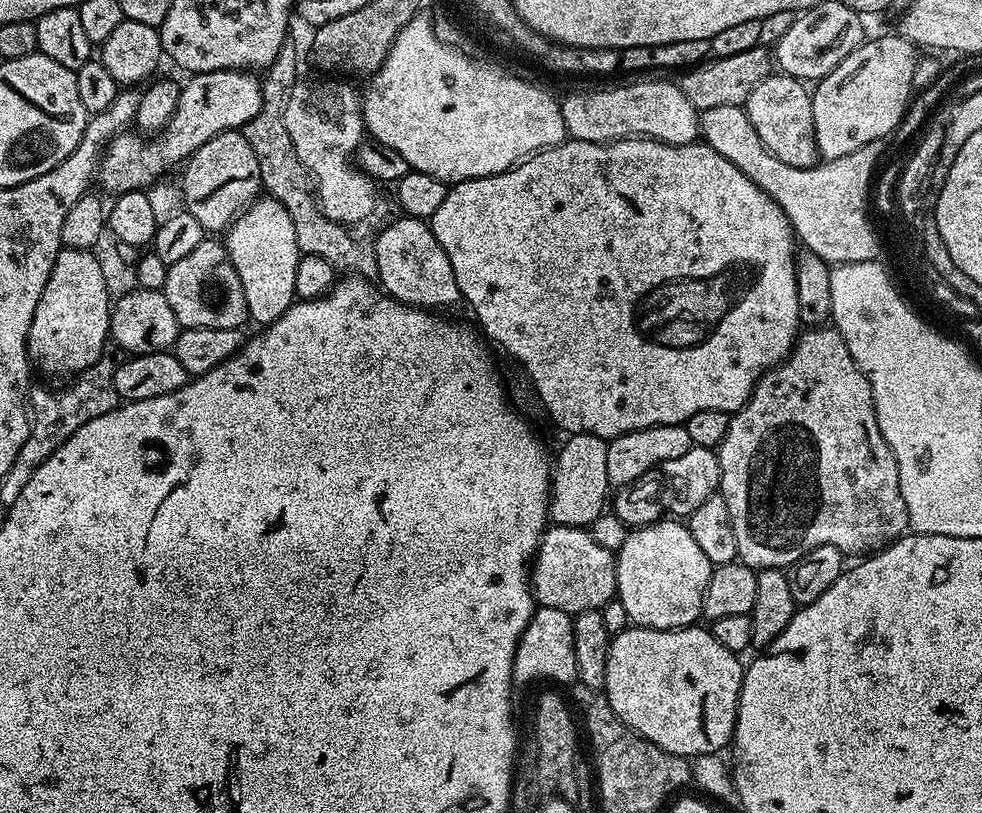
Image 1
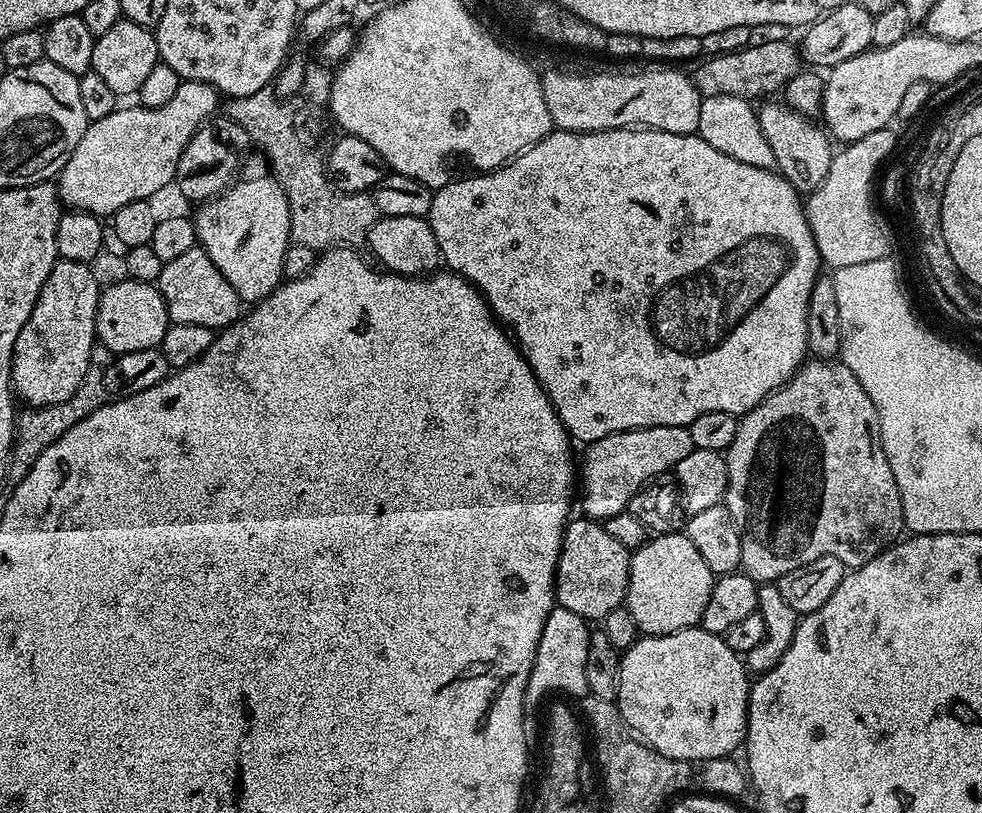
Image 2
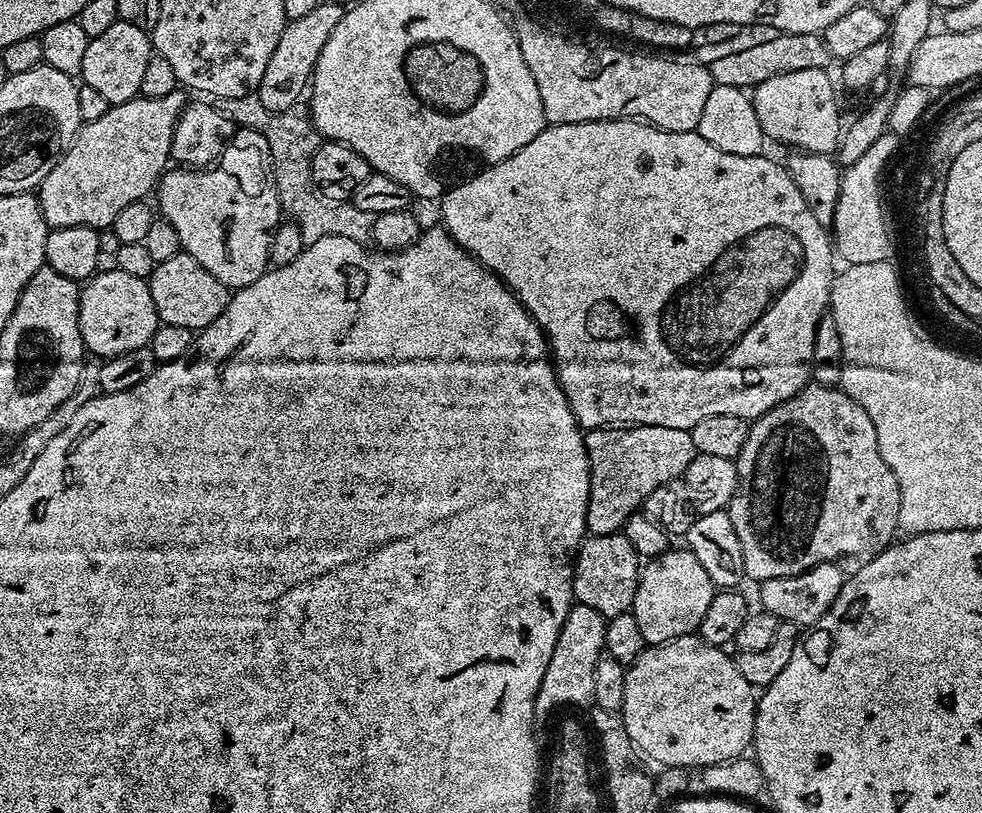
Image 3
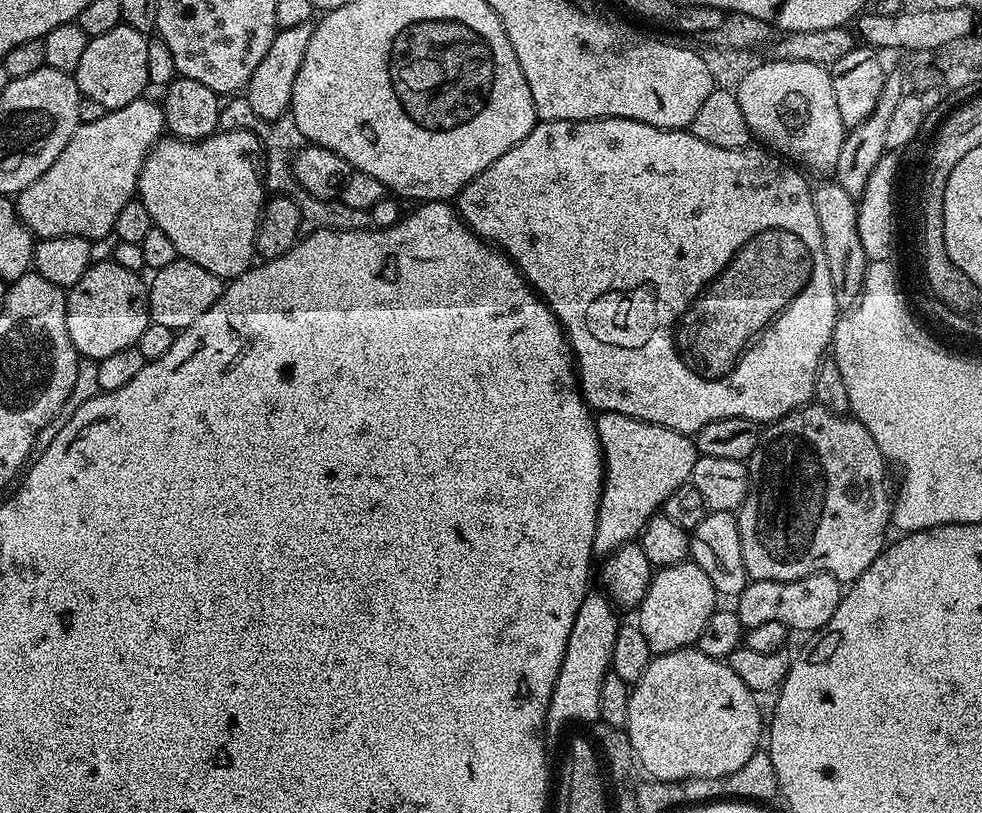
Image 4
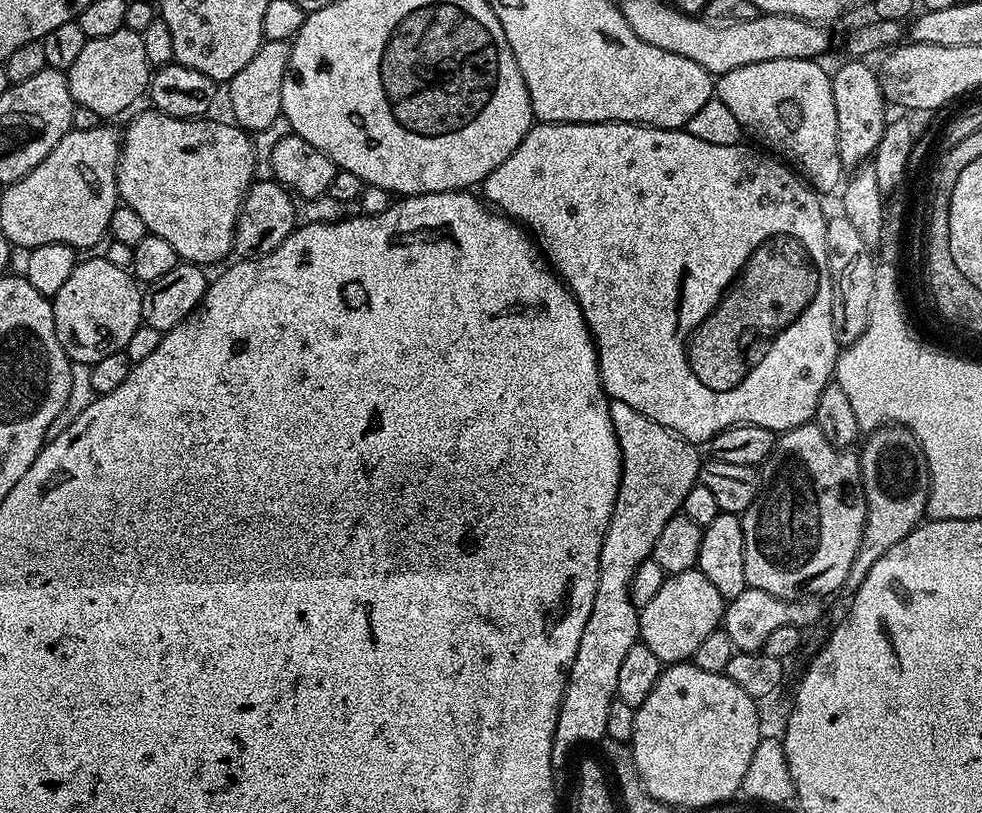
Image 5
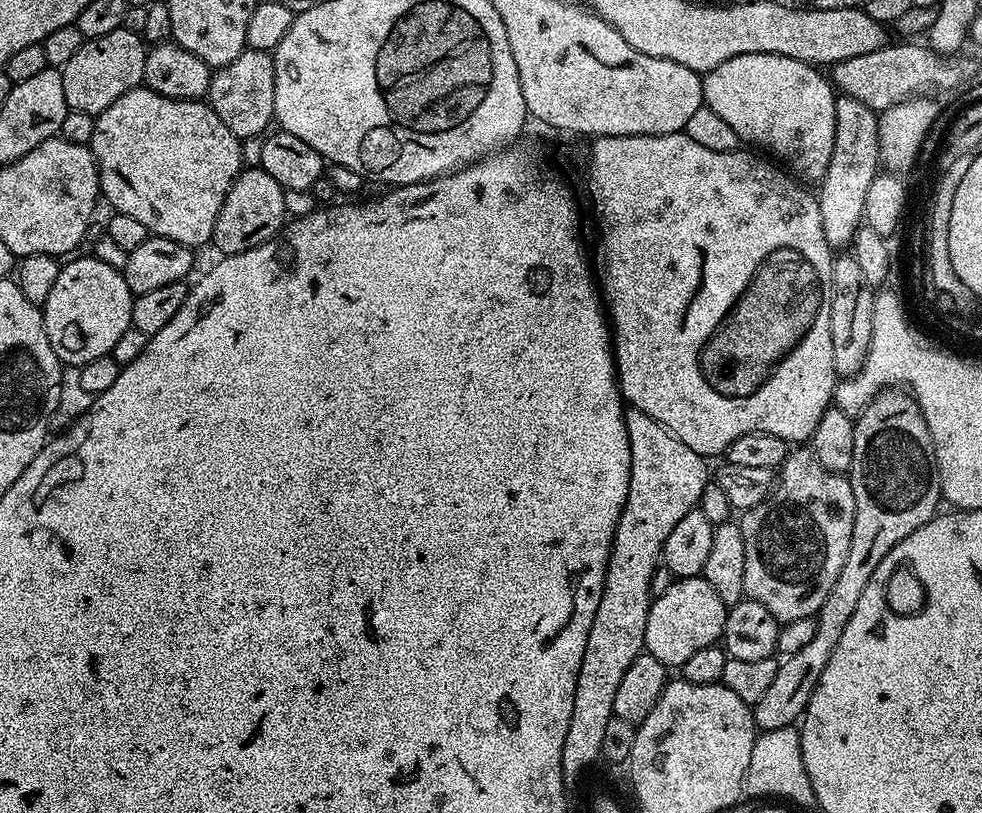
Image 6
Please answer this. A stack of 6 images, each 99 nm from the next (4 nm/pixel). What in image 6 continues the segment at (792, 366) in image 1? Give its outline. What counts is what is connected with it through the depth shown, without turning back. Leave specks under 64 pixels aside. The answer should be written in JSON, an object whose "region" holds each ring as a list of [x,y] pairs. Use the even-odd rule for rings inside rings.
{"region":[[[807,447],[797,448],[800,448],[797,452],[796,449],[789,451],[780,465],[778,483],[772,495],[758,506],[747,509],[741,515],[744,517],[738,520],[746,542],[744,595],[754,602],[762,602],[762,606],[766,606],[766,610],[770,610],[772,617],[781,625],[815,616],[822,602],[826,602],[826,594],[830,594],[830,586],[834,586],[834,578],[838,578],[842,562],[846,562],[856,513],[851,479],[839,472],[826,470],[826,466],[818,462],[815,452]]]}

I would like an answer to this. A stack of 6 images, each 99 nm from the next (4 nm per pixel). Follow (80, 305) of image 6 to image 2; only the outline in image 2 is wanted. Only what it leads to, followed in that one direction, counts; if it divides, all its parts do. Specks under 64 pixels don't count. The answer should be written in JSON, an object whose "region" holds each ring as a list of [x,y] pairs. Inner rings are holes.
{"region":[[[126,279],[101,291],[96,315],[96,338],[114,354],[159,348],[169,326],[166,302],[156,284]]]}

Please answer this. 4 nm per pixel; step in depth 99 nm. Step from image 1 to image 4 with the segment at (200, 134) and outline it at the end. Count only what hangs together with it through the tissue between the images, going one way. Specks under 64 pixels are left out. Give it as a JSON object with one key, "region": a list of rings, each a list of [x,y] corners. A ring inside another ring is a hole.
{"region":[[[148,99],[105,111],[98,122],[81,124],[50,170],[18,193],[16,214],[33,237],[77,236],[99,242],[103,236],[113,235],[114,218],[137,195],[136,183],[148,151],[166,132],[163,107]]]}

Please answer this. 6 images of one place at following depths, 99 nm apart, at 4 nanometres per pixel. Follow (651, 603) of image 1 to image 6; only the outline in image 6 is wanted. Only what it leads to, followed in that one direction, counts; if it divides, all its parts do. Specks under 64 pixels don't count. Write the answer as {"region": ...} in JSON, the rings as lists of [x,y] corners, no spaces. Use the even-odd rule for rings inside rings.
{"region":[[[703,575],[681,576],[673,579],[672,585],[661,596],[653,599],[646,618],[644,652],[658,658],[665,668],[679,669],[680,665],[705,646],[717,643],[724,635],[729,605],[718,598]]]}

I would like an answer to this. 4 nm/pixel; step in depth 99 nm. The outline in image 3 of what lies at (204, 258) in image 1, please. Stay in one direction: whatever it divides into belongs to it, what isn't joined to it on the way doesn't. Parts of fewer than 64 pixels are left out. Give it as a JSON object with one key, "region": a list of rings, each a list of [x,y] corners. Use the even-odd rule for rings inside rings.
{"region":[[[183,250],[174,258],[166,258],[166,262],[157,264],[147,282],[161,324],[199,330],[210,326],[210,322],[214,322],[214,318],[218,318],[218,314],[222,314],[228,305],[230,289]]]}

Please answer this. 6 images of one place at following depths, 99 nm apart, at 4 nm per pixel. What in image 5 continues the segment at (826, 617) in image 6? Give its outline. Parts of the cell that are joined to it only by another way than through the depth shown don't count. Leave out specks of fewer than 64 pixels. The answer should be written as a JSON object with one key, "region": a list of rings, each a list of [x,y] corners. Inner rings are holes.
{"region":[[[885,424],[883,428],[867,433],[863,441],[864,449],[859,449],[860,473],[862,474],[862,486],[866,494],[866,522],[862,530],[862,542],[858,546],[858,554],[850,566],[847,579],[847,587],[854,590],[870,574],[870,566],[890,550],[906,534],[910,534],[916,529],[917,524],[925,519],[928,511],[928,487],[930,478],[928,477],[928,463],[924,457],[922,446],[917,442],[916,436],[902,424]]]}

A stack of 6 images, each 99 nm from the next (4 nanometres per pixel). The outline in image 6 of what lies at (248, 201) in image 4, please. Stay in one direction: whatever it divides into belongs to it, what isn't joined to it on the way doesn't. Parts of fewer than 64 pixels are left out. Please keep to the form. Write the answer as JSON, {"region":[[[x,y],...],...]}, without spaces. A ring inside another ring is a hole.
{"region":[[[141,86],[122,94],[114,106],[96,117],[90,147],[100,171],[101,197],[105,201],[108,199],[112,212],[130,214],[130,218],[142,222],[151,235],[170,238],[199,250],[211,241],[218,210],[222,210],[230,186],[242,171],[241,143],[204,100],[166,98]]]}

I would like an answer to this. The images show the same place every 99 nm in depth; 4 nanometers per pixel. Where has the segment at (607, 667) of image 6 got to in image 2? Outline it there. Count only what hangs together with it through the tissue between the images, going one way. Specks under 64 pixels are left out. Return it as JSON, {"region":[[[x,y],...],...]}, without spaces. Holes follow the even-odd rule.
{"region":[[[654,426],[653,428],[631,428],[629,432],[615,432],[601,440],[595,440],[594,443],[587,445],[584,456],[584,510],[583,515],[592,521],[603,522],[609,520],[614,514],[625,511],[630,502],[630,498],[634,498],[634,494],[638,494],[638,490],[643,484],[648,484],[656,476],[660,476],[664,472],[672,472],[678,462],[682,462],[682,458],[686,458],[686,454],[692,452],[692,439],[685,426]],[[553,607],[552,613],[546,618],[546,626],[542,626],[542,638],[538,638],[538,650],[534,654],[528,689],[524,695],[525,717],[532,718],[540,699],[547,692],[565,692],[566,695],[577,698],[589,695],[586,682],[586,650],[591,637],[589,621],[568,609]]]}

